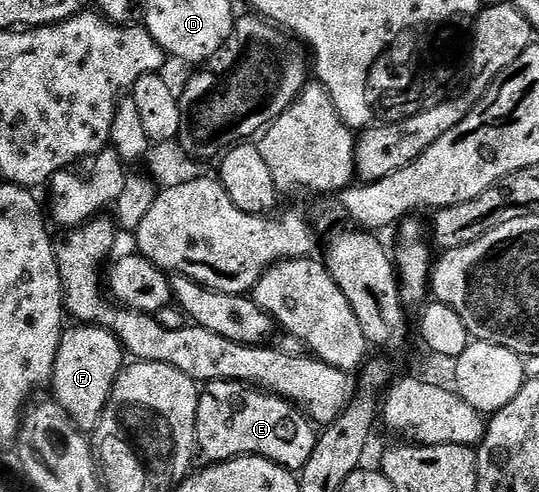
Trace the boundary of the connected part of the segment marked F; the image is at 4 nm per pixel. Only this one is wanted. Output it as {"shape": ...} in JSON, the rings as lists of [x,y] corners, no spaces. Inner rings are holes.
{"shape":[[[72,325],[65,330],[58,345],[58,357],[54,361],[52,378],[50,380],[51,394],[56,403],[68,414],[68,419],[79,431],[85,433],[95,432],[98,421],[108,404],[110,393],[114,389],[116,379],[126,366],[126,352],[122,344],[110,333],[101,327],[87,325]]]}

